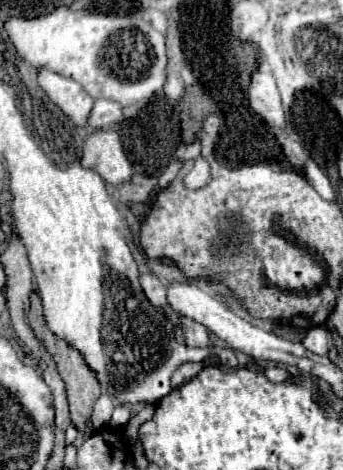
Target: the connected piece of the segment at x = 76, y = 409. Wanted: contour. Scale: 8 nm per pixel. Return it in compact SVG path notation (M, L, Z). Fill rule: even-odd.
M37 292L31 294L31 312L29 312L29 326L31 330L35 332L35 336L39 338L39 342L45 346L45 350L51 354L51 358L55 360L57 364L57 370L65 382L65 390L67 390L67 400L69 400L69 410L71 410L71 424L79 430L79 432L85 432L85 434L93 434L93 426L91 426L91 410L93 410L93 404L97 402L99 394L101 394L101 386L95 378L95 372L85 364L83 356L71 348L65 340L59 340L55 338L55 334L49 332L49 328L45 326L45 320L43 320L43 308L41 308L41 298Z

